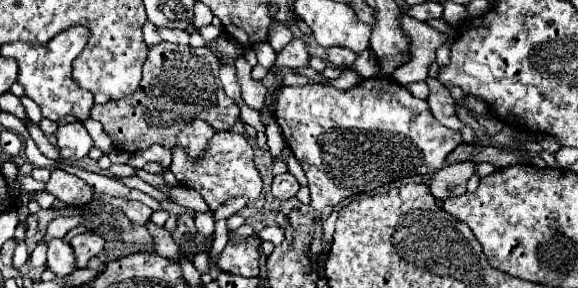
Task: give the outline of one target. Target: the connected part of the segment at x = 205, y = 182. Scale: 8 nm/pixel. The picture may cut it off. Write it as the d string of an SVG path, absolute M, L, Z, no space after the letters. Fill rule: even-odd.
M216 132L208 144L208 150L198 160L190 160L182 148L174 148L170 172L180 184L194 188L212 210L216 210L228 198L244 196L246 200L256 200L262 192L262 178L254 166L252 146L242 134L236 132Z

